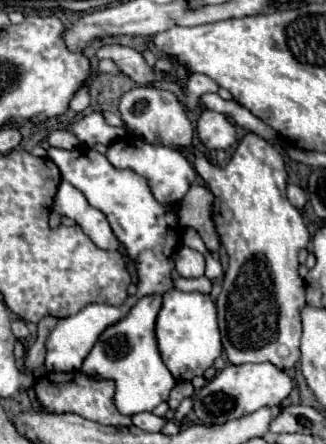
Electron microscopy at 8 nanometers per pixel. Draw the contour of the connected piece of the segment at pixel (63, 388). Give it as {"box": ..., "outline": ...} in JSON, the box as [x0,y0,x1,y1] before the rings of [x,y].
{"box":[36,372,132,427],"outline":[[[66,372],[66,374],[44,374],[42,378],[38,378],[36,386],[36,396],[40,400],[40,404],[50,410],[50,412],[74,412],[88,420],[92,420],[104,425],[111,425],[114,427],[126,427],[132,425],[130,416],[122,415],[116,410],[114,406],[114,382],[106,380],[106,382],[98,382],[82,372]]]}

